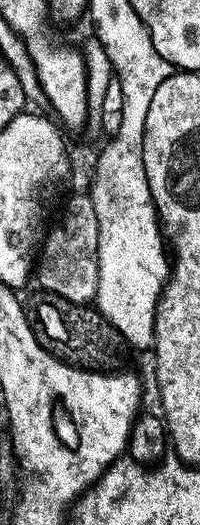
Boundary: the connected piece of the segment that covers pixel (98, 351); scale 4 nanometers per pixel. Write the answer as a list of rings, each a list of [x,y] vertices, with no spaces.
[[[35,291],[24,311],[24,317],[31,328],[33,341],[49,357],[70,366],[94,369],[101,372],[119,371],[126,358],[126,344],[123,334],[110,325],[103,313],[93,305],[76,305],[57,294],[48,291]]]

